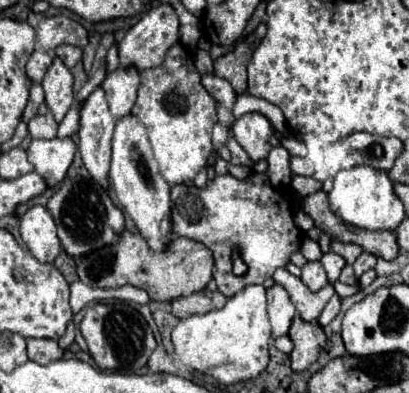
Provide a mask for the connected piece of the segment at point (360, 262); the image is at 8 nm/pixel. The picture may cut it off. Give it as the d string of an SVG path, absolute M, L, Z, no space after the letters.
M363 252L363 254L355 260L355 264L353 264L355 274L357 274L357 276L361 276L365 270L373 268L373 266L375 266L375 262L377 262L377 256L375 256L375 254L371 254L371 252Z

